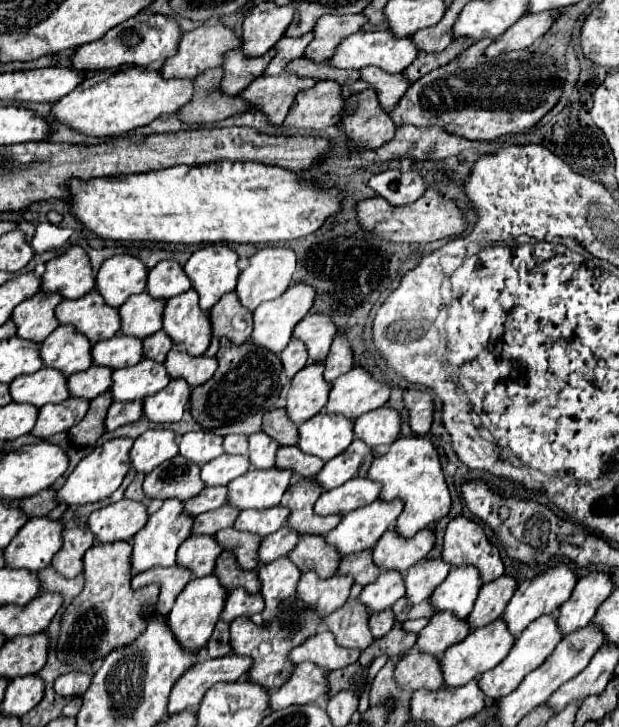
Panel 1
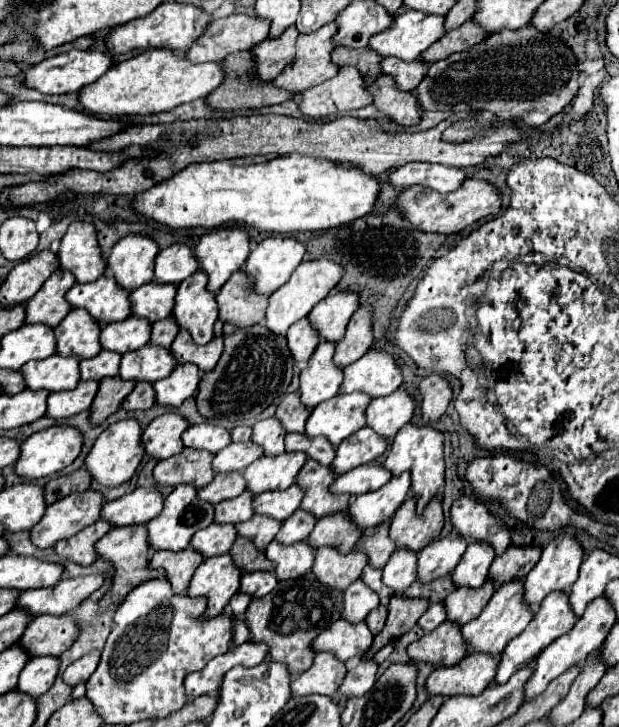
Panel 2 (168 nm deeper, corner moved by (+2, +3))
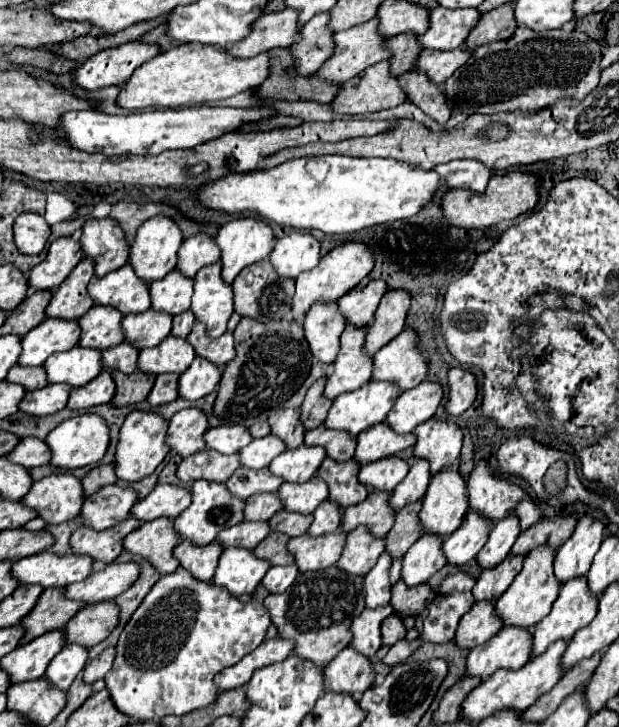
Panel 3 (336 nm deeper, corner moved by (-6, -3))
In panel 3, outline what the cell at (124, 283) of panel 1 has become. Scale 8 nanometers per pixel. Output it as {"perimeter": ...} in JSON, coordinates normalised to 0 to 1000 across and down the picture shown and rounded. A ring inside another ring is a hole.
{"perimeter":[[[252,296],[226,309],[216,334],[210,337],[207,362],[233,389],[268,381],[284,367],[284,345],[294,337],[288,309],[262,296]]]}

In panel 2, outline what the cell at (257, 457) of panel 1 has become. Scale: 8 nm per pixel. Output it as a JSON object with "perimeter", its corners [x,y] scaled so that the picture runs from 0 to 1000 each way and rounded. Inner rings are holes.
{"perimeter":[[[433,574],[410,585],[407,607],[417,609],[426,618],[426,623],[452,626],[452,623],[459,623],[459,598],[462,598],[462,593],[459,593],[456,582],[446,574]]]}

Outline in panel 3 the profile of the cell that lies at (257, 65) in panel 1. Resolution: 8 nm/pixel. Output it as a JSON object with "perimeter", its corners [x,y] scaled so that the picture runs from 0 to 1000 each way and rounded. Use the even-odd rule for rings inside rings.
{"perimeter":[[[530,18],[507,21],[488,40],[485,56],[472,59],[472,78],[478,78],[478,95],[485,100],[507,100],[536,76],[536,43],[527,37]]]}

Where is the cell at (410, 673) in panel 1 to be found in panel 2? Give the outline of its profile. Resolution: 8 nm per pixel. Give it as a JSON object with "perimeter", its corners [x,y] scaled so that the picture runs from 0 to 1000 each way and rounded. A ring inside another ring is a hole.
{"perimeter":[[[721,854],[704,862],[698,871],[685,873],[682,879],[659,887],[659,901],[666,909],[691,909],[698,915],[717,917],[740,912],[756,890],[750,884],[743,860],[737,854]]]}

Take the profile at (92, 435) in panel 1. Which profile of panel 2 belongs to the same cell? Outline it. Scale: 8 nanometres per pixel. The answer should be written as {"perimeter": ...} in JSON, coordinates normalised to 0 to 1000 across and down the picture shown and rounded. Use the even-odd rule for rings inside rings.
{"perimeter":[[[168,519],[162,521],[162,535],[158,535],[158,543],[149,554],[149,582],[158,585],[165,582],[174,571],[181,571],[200,552],[204,543],[213,541],[216,535],[216,524],[204,524],[204,521],[194,521],[194,519]]]}

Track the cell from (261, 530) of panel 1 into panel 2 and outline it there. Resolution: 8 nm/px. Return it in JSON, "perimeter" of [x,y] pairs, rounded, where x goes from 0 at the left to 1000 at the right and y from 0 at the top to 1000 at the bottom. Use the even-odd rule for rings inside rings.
{"perimeter":[[[468,667],[459,675],[449,675],[449,673],[446,675],[426,675],[426,678],[414,681],[410,703],[417,708],[436,708],[443,714],[459,717],[485,697],[488,684],[491,684],[491,673],[478,670],[478,667]]]}

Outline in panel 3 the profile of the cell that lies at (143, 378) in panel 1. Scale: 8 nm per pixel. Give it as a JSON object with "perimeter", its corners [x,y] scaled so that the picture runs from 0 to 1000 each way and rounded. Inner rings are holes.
{"perimeter":[[[271,461],[258,475],[229,480],[223,486],[223,510],[265,516],[265,513],[297,513],[313,497],[313,480],[300,466]]]}

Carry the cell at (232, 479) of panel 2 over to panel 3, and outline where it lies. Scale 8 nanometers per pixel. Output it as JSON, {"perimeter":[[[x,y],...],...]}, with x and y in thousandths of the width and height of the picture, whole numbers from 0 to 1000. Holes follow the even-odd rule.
{"perimeter":[[[394,642],[381,645],[381,651],[365,662],[365,673],[375,681],[388,684],[391,689],[410,678],[449,675],[452,667],[456,667],[456,659],[443,656],[433,645],[410,648],[410,645],[394,645]]]}

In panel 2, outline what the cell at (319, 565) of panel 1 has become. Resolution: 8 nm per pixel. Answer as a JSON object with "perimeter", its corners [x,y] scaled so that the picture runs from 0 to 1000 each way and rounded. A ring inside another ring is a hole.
{"perimeter":[[[562,703],[530,708],[523,714],[514,714],[507,730],[498,736],[498,747],[514,755],[520,750],[543,750],[553,761],[562,761],[578,747],[585,730],[569,719]]]}

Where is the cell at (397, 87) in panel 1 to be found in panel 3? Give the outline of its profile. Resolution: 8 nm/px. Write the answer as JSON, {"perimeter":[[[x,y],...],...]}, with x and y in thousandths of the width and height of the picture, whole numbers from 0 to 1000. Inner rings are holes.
{"perimeter":[[[743,65],[733,70],[685,67],[669,87],[669,98],[688,100],[701,117],[714,117],[743,89],[750,89],[756,84],[759,76],[763,76],[763,70],[756,70],[753,65]]]}

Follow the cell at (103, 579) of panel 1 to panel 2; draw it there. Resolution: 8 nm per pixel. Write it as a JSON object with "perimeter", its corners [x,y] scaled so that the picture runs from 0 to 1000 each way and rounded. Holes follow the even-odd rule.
{"perimeter":[[[220,722],[220,725],[184,725],[178,728],[178,733],[171,733],[158,747],[155,747],[155,758],[162,761],[165,769],[174,769],[187,777],[187,791],[184,791],[184,802],[181,810],[171,816],[171,821],[162,829],[162,838],[168,840],[174,832],[194,832],[197,824],[226,802],[239,799],[239,796],[258,796],[265,794],[265,783],[242,783],[242,747],[239,747],[239,730],[236,722]]]}

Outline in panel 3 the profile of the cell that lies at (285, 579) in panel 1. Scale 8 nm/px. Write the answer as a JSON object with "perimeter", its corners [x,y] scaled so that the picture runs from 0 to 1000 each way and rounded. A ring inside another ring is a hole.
{"perimeter":[[[530,733],[520,739],[472,739],[462,750],[465,761],[475,763],[475,774],[481,785],[511,785],[540,777],[556,755],[559,736],[556,733]]]}

